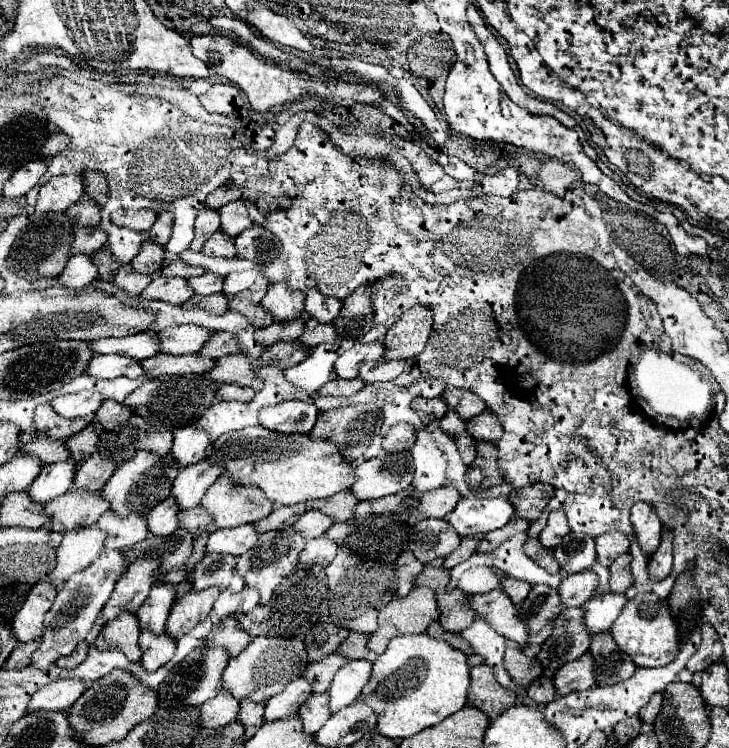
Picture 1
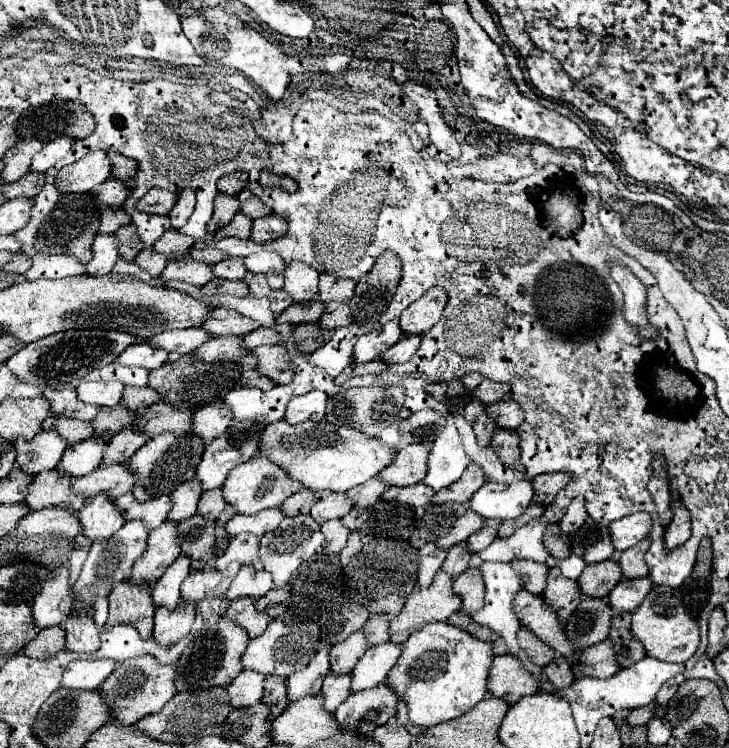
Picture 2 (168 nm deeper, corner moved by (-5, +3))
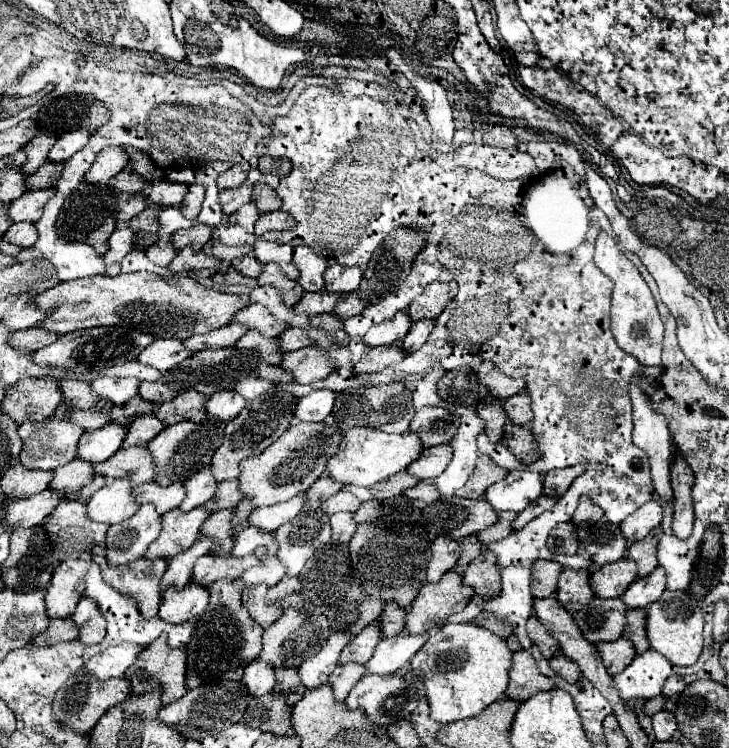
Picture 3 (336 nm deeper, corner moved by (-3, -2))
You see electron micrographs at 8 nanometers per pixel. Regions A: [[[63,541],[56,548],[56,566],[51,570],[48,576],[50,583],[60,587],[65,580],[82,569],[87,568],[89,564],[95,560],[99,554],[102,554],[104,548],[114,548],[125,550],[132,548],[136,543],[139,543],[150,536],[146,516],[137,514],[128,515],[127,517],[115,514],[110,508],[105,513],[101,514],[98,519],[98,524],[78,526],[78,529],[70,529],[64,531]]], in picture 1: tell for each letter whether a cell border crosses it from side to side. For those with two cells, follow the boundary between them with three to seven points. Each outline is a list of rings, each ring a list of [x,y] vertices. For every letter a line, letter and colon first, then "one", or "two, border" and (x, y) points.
A: two, border (97, 525), (107, 533), (103, 544), (104, 547)

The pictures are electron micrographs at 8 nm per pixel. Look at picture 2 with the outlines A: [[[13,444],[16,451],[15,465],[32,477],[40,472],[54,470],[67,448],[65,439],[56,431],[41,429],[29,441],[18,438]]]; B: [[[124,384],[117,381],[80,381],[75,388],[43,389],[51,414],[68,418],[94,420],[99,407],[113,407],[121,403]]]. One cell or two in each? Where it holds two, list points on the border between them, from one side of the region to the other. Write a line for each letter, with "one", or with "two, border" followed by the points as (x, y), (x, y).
A: one
B: two, border (74, 388), (75, 394), (79, 399), (98, 407)

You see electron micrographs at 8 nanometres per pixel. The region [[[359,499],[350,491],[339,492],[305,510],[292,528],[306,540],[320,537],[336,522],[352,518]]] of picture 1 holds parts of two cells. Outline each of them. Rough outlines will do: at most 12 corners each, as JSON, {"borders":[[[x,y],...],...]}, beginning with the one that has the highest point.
{"borders":[[[339,492],[317,503],[336,522],[352,518],[359,499]],[[316,506],[292,528],[308,540],[324,535],[336,521]]]}

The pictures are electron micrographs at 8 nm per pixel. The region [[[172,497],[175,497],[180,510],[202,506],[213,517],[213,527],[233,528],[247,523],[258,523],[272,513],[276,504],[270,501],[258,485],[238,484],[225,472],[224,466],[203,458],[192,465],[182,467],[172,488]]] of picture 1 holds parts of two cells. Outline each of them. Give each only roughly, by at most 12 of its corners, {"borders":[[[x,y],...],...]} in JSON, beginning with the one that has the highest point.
{"borders":[[[224,466],[182,467],[171,488],[180,510],[200,506]],[[227,472],[200,506],[213,527],[258,523],[276,508],[258,485]]]}

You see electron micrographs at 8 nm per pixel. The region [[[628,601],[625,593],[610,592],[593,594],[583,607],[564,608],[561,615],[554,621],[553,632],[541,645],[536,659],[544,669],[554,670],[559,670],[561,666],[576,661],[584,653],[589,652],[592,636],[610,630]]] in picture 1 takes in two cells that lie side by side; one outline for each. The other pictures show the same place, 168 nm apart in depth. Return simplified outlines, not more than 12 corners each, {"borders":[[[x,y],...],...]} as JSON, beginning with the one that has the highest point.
{"borders":[[[625,593],[593,594],[584,603],[592,636],[610,630],[629,599]],[[583,607],[564,608],[536,659],[559,670],[589,652]]]}

